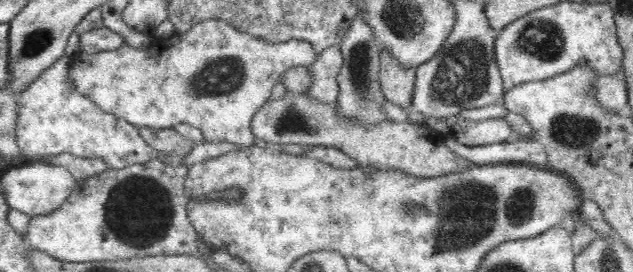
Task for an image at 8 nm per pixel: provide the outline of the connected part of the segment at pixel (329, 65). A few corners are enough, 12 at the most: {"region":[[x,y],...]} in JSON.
{"region":[[340,45],[325,48],[307,67],[305,94],[335,102],[343,65]]}

